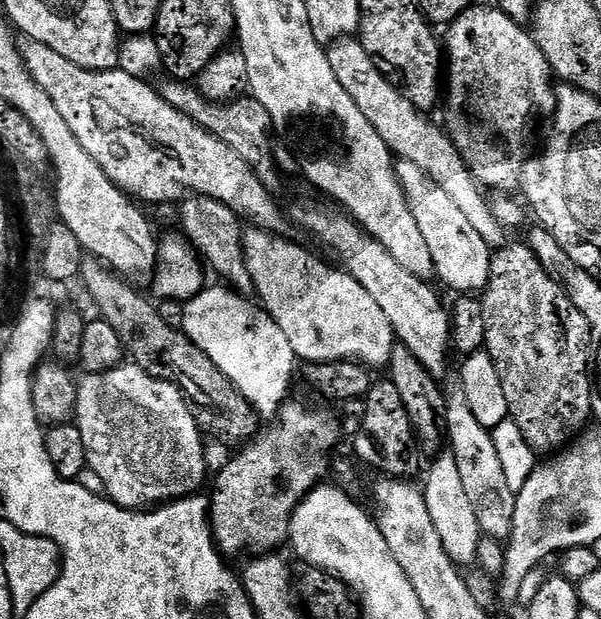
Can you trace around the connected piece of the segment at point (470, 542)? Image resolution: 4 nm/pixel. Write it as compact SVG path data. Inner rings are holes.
M451 451L439 453L428 472L426 484L422 486L427 513L434 524L435 532L438 534L440 544L443 546L447 556L458 566L470 563L476 556L478 550L478 538L482 536L480 519L476 516L477 507L468 500L462 488L462 479L458 474L456 460Z

